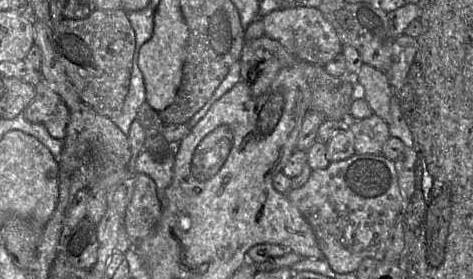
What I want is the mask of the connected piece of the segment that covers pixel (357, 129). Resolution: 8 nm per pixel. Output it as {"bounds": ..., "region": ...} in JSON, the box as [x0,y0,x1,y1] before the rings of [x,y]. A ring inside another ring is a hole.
{"bounds":[341,114,390,154],"region":[[[372,114],[363,119],[348,119],[347,122],[341,124],[346,126],[353,142],[353,148],[356,154],[380,154],[382,146],[390,137],[388,124],[380,117]]]}

